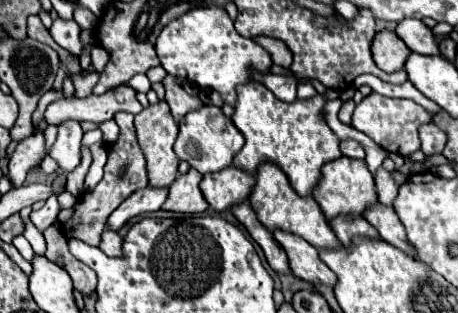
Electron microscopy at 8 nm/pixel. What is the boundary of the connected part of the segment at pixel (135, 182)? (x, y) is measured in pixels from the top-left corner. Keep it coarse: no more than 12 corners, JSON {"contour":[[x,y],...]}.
{"contour":[[116,113],[104,179],[86,191],[64,235],[100,243],[108,215],[148,185],[134,117]]}

